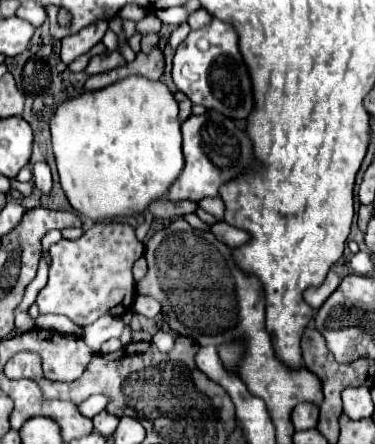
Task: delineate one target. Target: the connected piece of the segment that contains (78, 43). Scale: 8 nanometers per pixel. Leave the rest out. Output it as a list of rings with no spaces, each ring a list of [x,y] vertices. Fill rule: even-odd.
[[[98,20],[98,22],[90,24],[90,26],[82,28],[78,34],[62,38],[62,62],[70,64],[74,58],[88,52],[94,44],[98,44],[102,40],[106,30],[108,30],[108,22]]]

